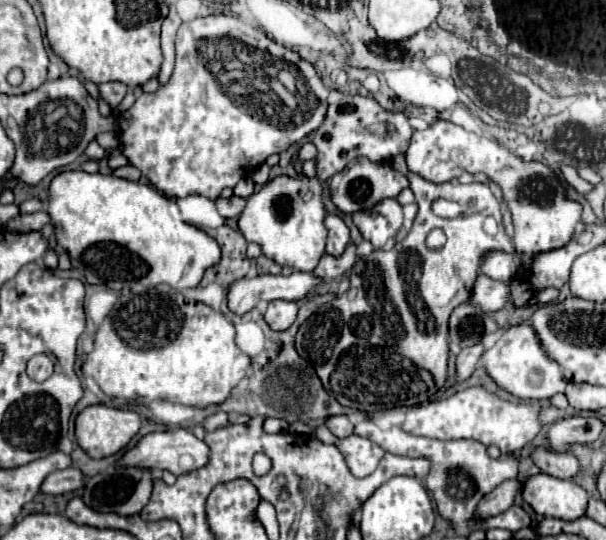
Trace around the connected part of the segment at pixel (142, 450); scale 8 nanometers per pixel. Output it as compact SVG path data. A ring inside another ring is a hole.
M169 429L161 433L149 433L139 439L139 443L125 451L123 457L117 461L119 467L141 467L141 469L151 469L151 471L171 471L173 475L183 475L187 471L195 471L203 465L207 465L209 451L207 445L197 439L191 431L187 429Z

